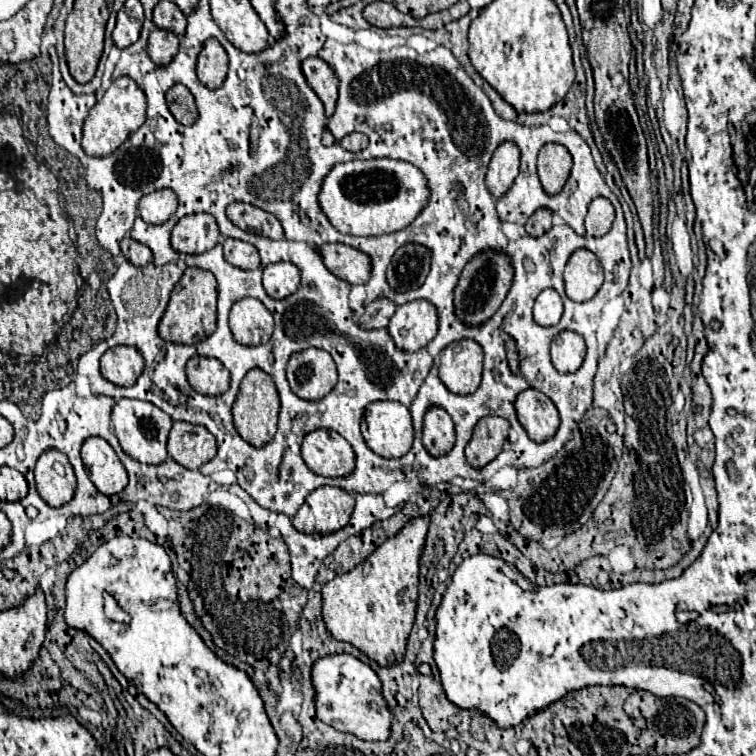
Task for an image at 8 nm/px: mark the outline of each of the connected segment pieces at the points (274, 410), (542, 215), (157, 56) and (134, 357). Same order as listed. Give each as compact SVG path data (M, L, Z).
M251 368L245 374L245 378L241 380L239 394L235 398L231 412L233 412L235 428L243 436L243 440L247 440L249 444L255 444L255 446L263 446L263 444L271 442L277 432L277 416L279 416L279 394L273 384L273 378L269 374L265 374L261 368Z
M539 208L533 212L533 216L525 224L525 232L531 236L541 236L551 228L551 218L553 212L549 208Z
M153 30L149 36L149 46L147 54L157 66L167 66L179 50L179 38L173 32L163 32L163 30Z
M115 346L101 356L101 374L119 386L131 386L143 372L143 354L135 346Z

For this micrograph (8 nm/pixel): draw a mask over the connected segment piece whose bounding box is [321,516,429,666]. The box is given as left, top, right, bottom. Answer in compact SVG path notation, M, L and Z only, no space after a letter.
M429 516L409 520L393 538L387 538L351 572L335 576L321 590L327 630L337 640L353 644L383 666L397 664L405 656L407 638L415 620L419 558L425 548L427 528Z

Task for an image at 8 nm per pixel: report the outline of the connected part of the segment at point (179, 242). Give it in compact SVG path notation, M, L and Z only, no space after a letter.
M187 214L175 224L171 244L177 252L201 254L211 250L219 242L219 236L219 226L211 214Z

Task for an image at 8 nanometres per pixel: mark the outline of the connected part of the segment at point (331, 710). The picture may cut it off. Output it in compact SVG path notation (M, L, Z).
M333 654L313 664L313 688L317 692L317 718L339 732L351 732L361 740L387 740L393 712L381 694L381 680L369 664L351 654Z

